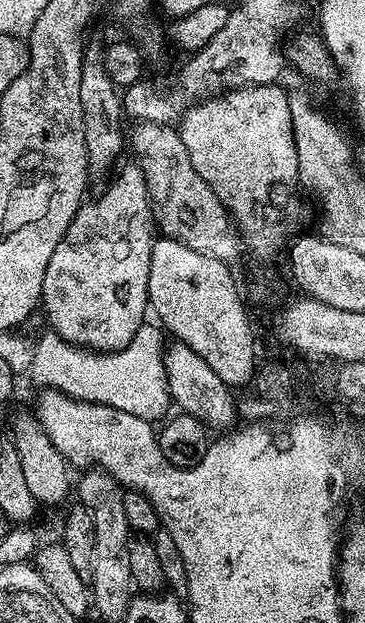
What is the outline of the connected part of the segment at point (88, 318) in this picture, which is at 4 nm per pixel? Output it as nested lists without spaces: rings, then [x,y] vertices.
[[[134,162],[125,164],[110,177],[110,180],[112,179],[111,185],[100,196],[95,196],[92,200],[91,197],[84,199],[83,203],[80,204],[73,222],[69,222],[69,230],[65,230],[61,242],[57,242],[57,250],[53,250],[53,258],[49,258],[49,266],[45,269],[41,308],[42,311],[47,311],[47,316],[51,319],[51,324],[49,324],[50,331],[54,332],[56,336],[59,336],[67,344],[74,344],[76,348],[85,348],[92,352],[116,352],[125,346],[129,346],[129,342],[133,342],[133,334],[137,334],[137,330],[145,322],[146,316],[143,315],[148,315],[149,312],[147,302],[149,262],[153,254],[153,246],[157,243],[157,225],[155,223],[155,215],[151,213],[151,199],[147,196],[145,176],[141,174],[138,164]]]

